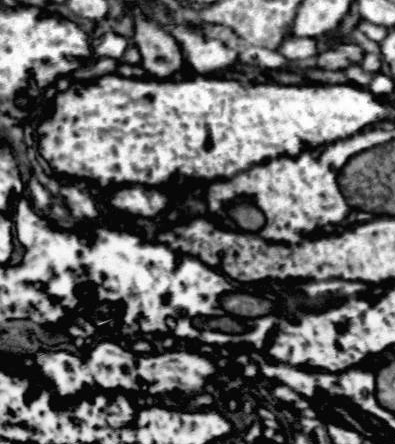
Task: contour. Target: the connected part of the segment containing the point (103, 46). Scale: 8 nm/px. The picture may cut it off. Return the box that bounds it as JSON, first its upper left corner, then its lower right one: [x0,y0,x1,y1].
[94,33,130,61]

